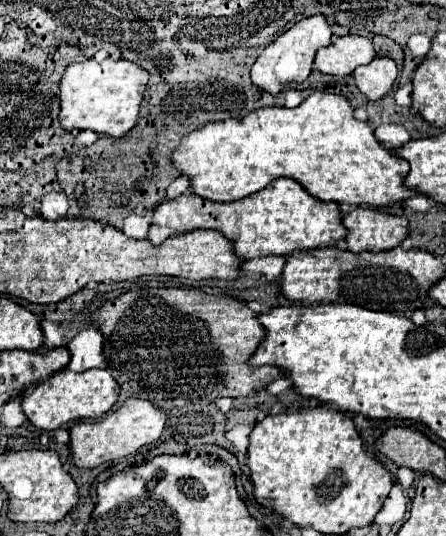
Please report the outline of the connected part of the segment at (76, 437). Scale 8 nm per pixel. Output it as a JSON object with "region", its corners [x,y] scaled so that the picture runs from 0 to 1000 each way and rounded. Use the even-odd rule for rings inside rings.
{"region":[[[287,743],[274,757],[238,772],[238,780],[224,780],[220,787],[175,787],[157,799],[157,840],[166,866],[175,873],[215,873],[242,858],[300,847],[309,836],[341,828],[359,817],[368,787],[372,772],[350,757],[341,757],[332,746]]]}

